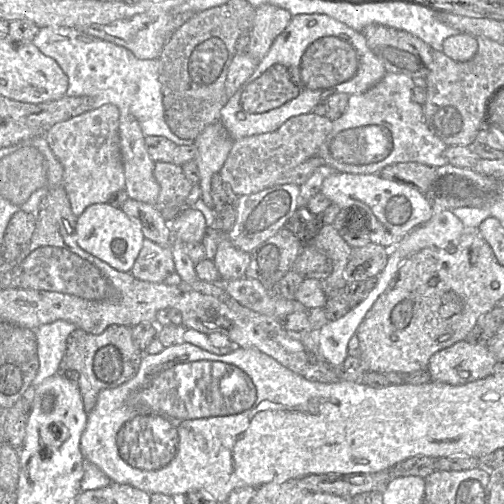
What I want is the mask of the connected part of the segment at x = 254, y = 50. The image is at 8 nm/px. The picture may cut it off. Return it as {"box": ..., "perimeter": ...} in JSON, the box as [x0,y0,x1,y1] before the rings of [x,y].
{"box":[247,4,292,61],"perimeter":[[[270,4],[257,7],[247,53],[255,60],[261,61],[291,19],[292,15],[286,9]]]}

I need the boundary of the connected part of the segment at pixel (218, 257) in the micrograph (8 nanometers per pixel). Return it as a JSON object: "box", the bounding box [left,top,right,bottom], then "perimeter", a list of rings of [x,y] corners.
{"box":[213,235,250,280],"perimeter":[[[224,235],[218,243],[213,262],[221,280],[243,278],[250,262],[250,253],[236,248]]]}

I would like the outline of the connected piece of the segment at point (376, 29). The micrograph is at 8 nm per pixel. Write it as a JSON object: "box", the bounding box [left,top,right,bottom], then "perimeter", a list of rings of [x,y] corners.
{"box":[362,24,432,79],"perimeter":[[[377,24],[362,31],[368,47],[382,61],[386,72],[425,79],[431,70],[432,48],[415,35]]]}

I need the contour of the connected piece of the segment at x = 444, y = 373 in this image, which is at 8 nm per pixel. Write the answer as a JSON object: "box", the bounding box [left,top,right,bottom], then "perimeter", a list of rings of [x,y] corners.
{"box":[427,340,496,385],"perimeter":[[[461,340],[432,355],[427,370],[434,382],[463,385],[492,375],[496,363],[487,345]]]}

